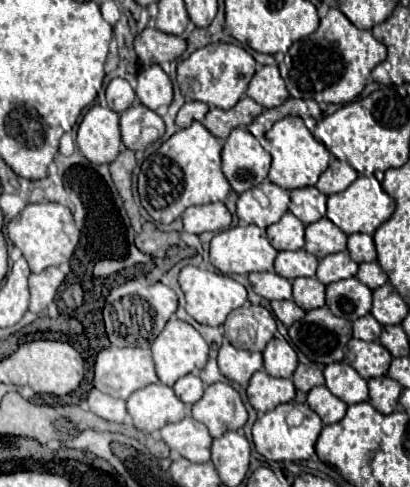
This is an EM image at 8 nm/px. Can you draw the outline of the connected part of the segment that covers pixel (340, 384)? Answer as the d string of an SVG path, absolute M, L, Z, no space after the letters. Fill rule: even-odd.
M347 362L329 364L323 374L325 374L325 386L345 404L357 404L367 400L369 396L367 382Z

